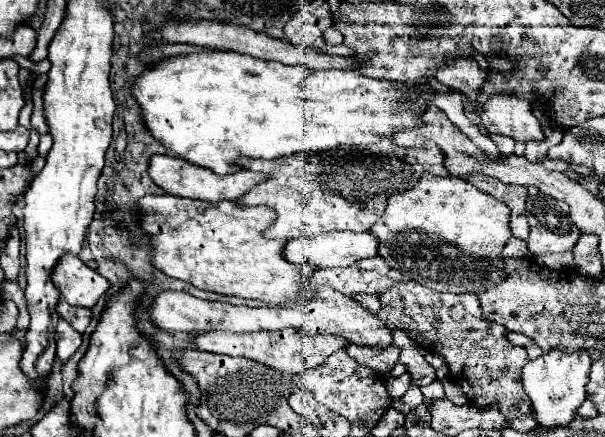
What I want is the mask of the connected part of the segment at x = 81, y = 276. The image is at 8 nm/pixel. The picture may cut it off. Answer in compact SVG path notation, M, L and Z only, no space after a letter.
M69 253L57 261L51 281L71 305L89 309L109 289L109 283L97 271L89 269L77 255Z

